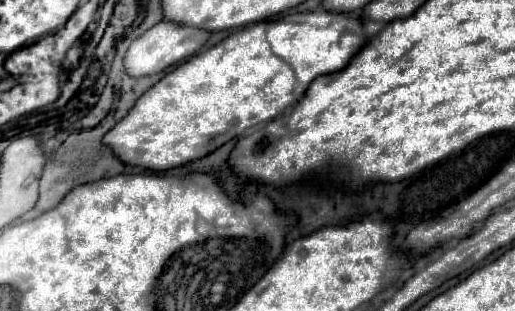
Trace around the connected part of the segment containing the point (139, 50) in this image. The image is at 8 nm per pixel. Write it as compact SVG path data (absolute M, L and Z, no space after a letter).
M159 22L131 42L131 46L127 48L125 58L123 58L123 70L131 78L157 74L157 72L193 56L197 50L201 50L201 46L207 42L207 38L209 38L209 32L205 32L205 30L193 30L187 26L173 26L171 22Z

